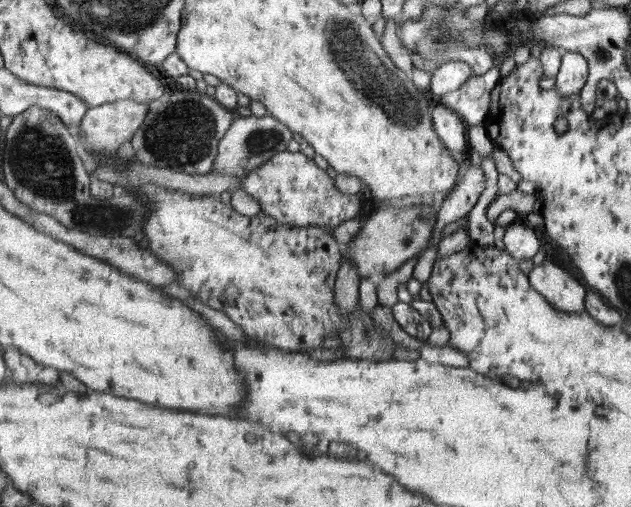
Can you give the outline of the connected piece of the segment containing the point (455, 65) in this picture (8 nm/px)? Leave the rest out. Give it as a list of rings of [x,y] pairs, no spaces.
[[[447,60],[439,65],[439,69],[433,73],[429,91],[434,94],[443,94],[460,88],[471,76],[472,69],[463,60]]]

